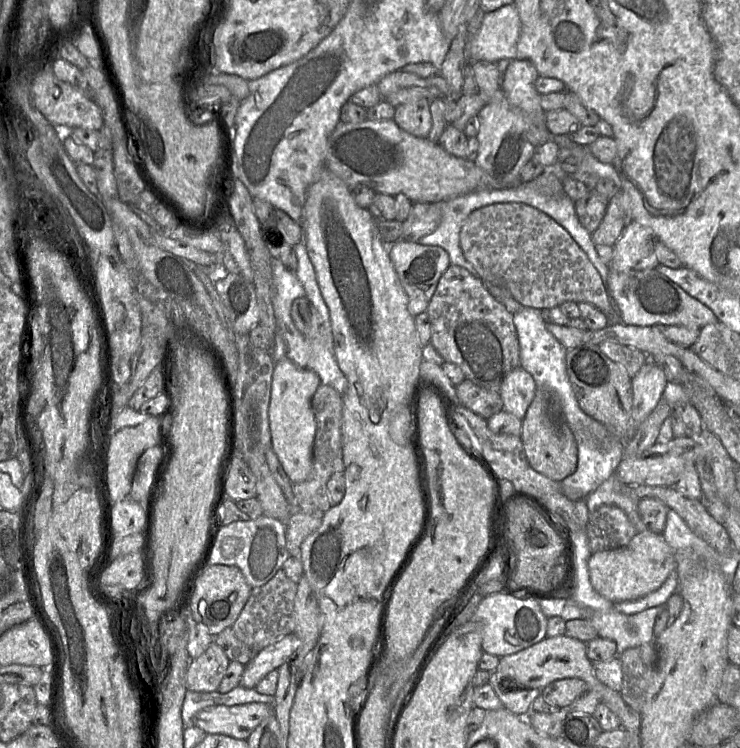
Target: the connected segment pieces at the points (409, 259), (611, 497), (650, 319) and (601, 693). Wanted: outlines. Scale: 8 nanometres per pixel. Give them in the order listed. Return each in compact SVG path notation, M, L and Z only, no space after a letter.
M398 240L388 246L389 257L408 297L408 310L413 317L427 311L439 279L451 265L448 253L439 246L425 246Z
M614 475L609 477L586 497L588 511L593 511L601 505L615 505L623 509L638 532L647 530L637 512L639 499L633 497L632 487L622 483Z
M609 268L606 286L610 298L618 310L619 321L627 325L657 326L679 325L699 328L717 323L717 316L706 305L689 295L667 276L655 268L618 272Z
M566 635L546 637L542 641L523 649L515 654L499 657L499 664L496 671L503 678L510 679L518 689L542 690L548 684L567 678L578 678L583 680L595 692L601 703L610 708L620 719L621 726L625 732L629 729L636 729L640 732L640 714L628 706L620 692L610 689L600 682L593 671L593 663L586 654L586 644Z

